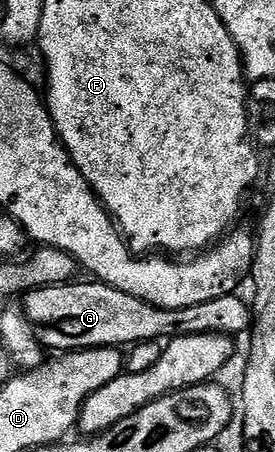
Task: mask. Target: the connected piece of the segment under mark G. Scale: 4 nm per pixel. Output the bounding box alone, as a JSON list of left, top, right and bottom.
[23,282,251,353]

